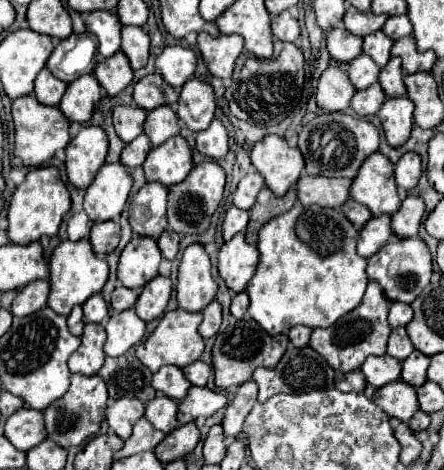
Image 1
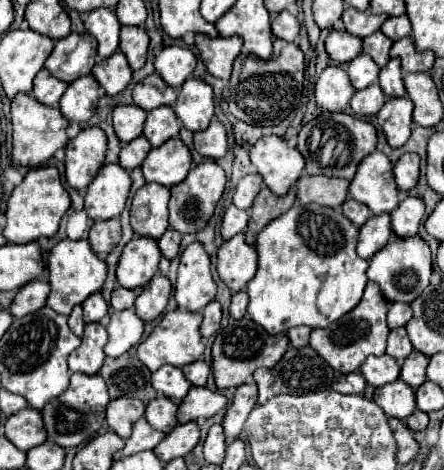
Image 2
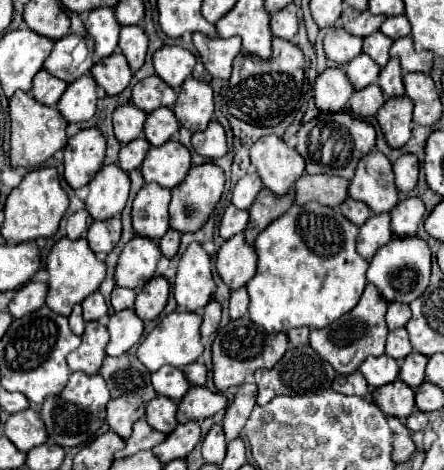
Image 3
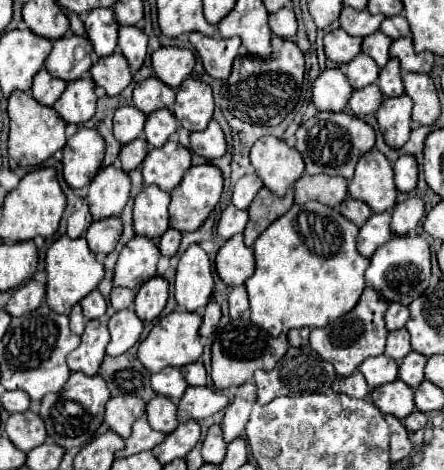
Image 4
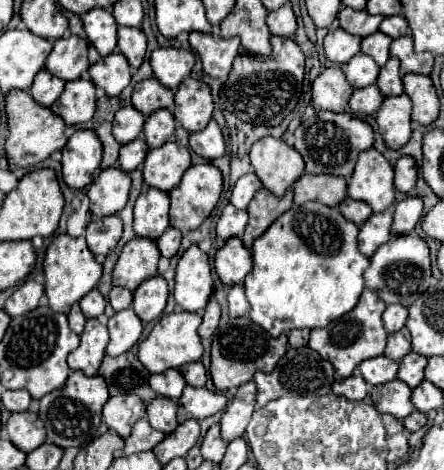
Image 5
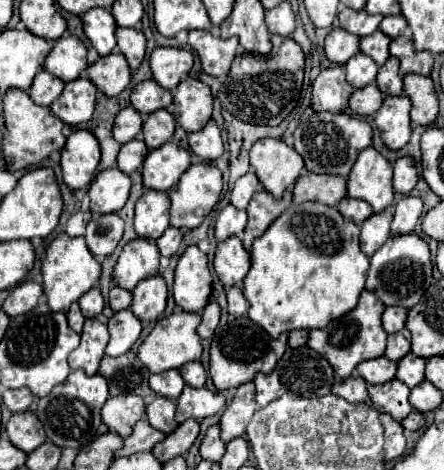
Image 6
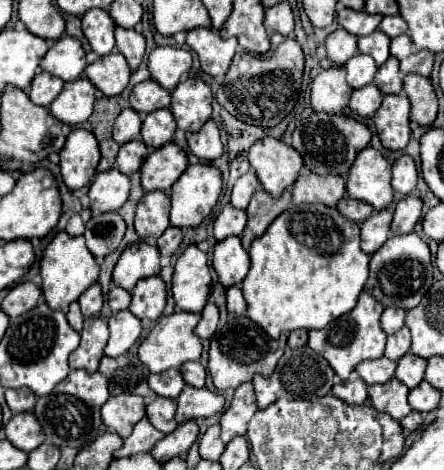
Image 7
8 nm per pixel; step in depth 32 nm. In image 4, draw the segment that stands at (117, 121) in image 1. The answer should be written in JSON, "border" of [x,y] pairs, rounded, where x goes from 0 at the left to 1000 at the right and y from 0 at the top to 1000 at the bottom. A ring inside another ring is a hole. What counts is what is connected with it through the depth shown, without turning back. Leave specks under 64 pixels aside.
{"border":[[[275,226],[257,238],[257,289],[270,306],[288,306],[320,289],[329,243],[302,226]]]}

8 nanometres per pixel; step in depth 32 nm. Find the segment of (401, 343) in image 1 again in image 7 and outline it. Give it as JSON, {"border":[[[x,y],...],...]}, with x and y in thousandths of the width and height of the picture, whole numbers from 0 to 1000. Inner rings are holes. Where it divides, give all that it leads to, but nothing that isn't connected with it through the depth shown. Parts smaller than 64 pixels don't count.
{"border":[[[910,694],[901,706],[874,715],[865,757],[878,762],[878,766],[901,766],[919,749],[923,749],[923,702]]]}

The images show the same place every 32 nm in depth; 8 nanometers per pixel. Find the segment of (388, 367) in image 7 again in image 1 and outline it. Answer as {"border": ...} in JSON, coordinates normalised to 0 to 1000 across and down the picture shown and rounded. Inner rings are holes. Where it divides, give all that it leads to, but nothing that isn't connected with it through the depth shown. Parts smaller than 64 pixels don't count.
{"border":[[[865,753],[865,757],[829,757],[824,770],[811,783],[824,813],[838,817],[842,826],[860,826],[874,813],[896,809],[901,787],[905,787],[905,774],[896,766],[887,766],[883,757],[874,757],[874,753]]]}

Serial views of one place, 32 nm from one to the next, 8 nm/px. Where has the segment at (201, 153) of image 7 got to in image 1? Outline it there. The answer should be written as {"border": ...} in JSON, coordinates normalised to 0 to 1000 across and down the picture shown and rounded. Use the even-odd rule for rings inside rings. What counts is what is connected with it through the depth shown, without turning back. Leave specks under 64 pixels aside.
{"border":[[[482,251],[464,277],[446,281],[441,319],[482,340],[495,340],[514,328],[514,281],[491,251]]]}

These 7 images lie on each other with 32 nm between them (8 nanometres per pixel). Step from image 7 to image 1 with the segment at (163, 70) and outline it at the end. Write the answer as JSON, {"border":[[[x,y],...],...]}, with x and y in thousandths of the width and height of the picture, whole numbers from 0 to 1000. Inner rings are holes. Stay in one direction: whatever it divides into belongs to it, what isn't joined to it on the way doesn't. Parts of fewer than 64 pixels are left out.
{"border":[[[374,98],[351,123],[351,145],[378,179],[405,191],[437,162],[441,115],[423,98]]]}

